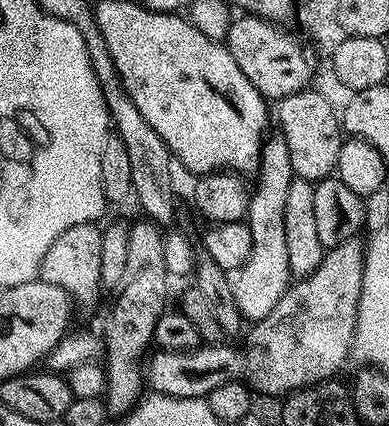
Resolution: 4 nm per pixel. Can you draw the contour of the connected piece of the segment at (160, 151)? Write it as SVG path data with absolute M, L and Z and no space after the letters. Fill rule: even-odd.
M120 78L101 79L101 89L104 91L105 105L108 107L110 120L118 137L123 139L127 155L130 156L131 179L134 200L143 209L142 213L148 220L160 228L167 228L176 222L175 194L170 187L169 160L171 154L158 133L149 126L127 96ZM113 85L118 85L113 89Z

